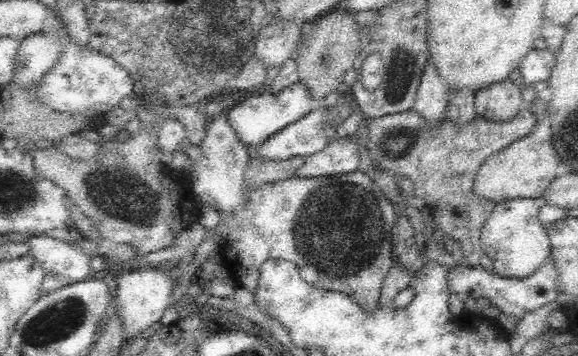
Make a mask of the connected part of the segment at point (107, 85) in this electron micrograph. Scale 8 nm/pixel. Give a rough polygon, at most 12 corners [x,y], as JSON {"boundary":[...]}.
{"boundary":[[63,38],[39,100],[104,116],[133,96],[112,58]]}

